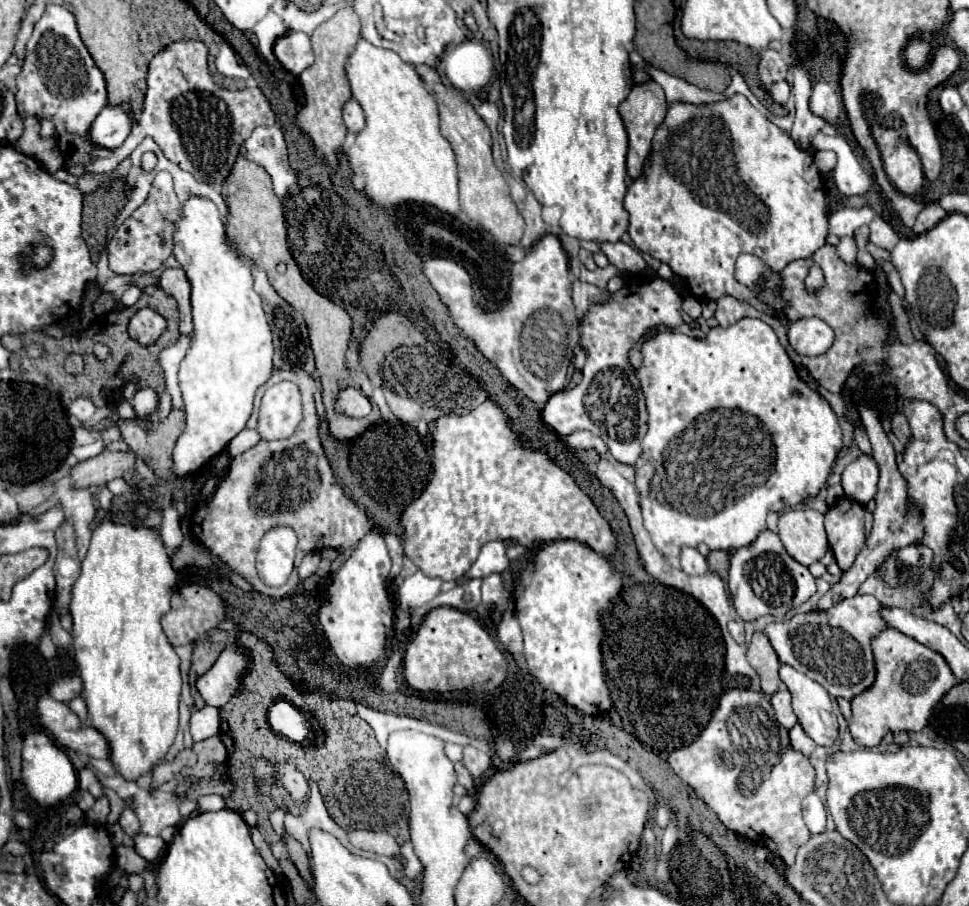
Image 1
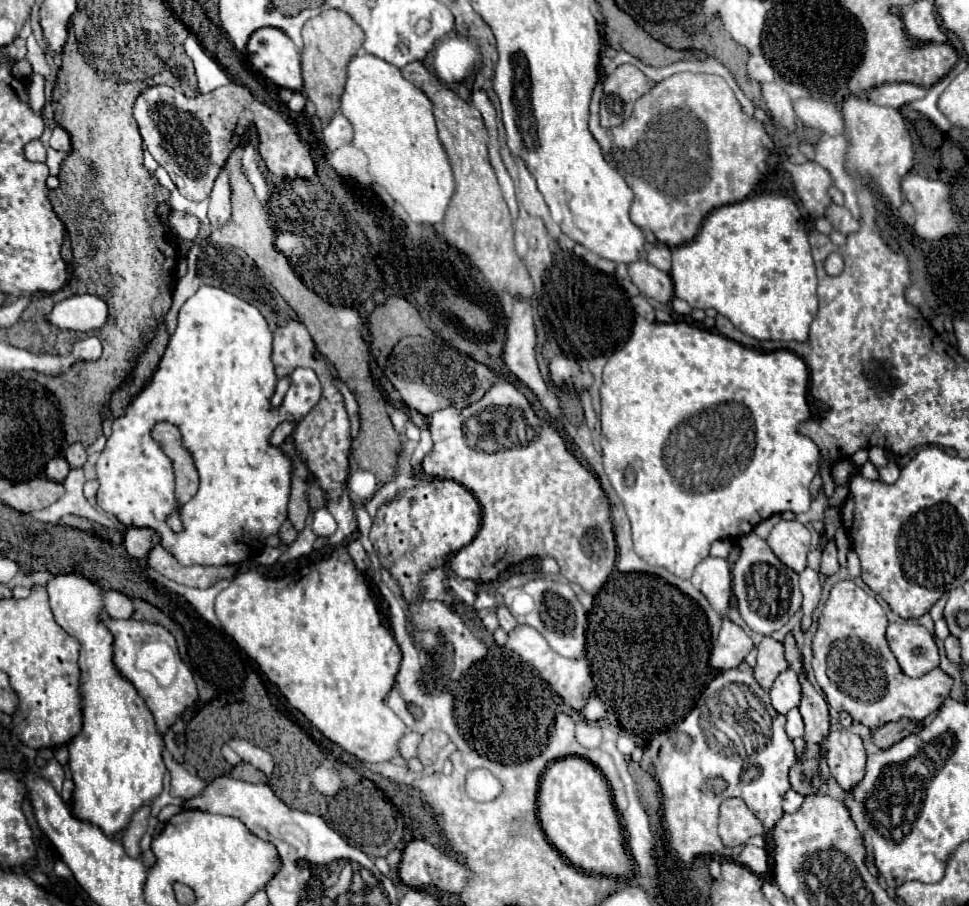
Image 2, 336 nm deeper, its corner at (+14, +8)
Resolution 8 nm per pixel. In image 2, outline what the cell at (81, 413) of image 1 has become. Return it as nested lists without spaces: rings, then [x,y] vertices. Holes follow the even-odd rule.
[[[75,442],[75,444],[69,444],[65,448],[65,460],[71,464],[71,466],[83,466],[85,460],[87,460],[87,450],[81,442]]]

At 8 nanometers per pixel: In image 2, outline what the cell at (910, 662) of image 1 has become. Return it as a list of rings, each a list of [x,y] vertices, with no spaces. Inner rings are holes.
[[[889,624],[887,642],[899,662],[899,668],[911,678],[921,678],[939,666],[937,644],[921,624]]]

